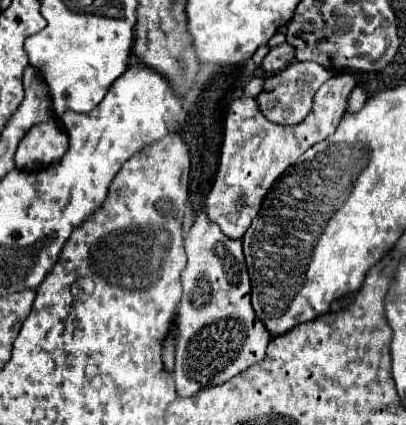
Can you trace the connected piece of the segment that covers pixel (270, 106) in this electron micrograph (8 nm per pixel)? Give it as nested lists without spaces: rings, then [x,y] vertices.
[[[295,61],[289,67],[285,67],[283,71],[279,71],[277,75],[267,77],[265,81],[265,89],[257,95],[257,103],[259,109],[263,111],[263,115],[269,121],[281,123],[281,125],[293,125],[305,119],[305,115],[311,111],[313,107],[313,95],[317,93],[317,89],[331,77],[331,71],[319,63],[313,61]]]

